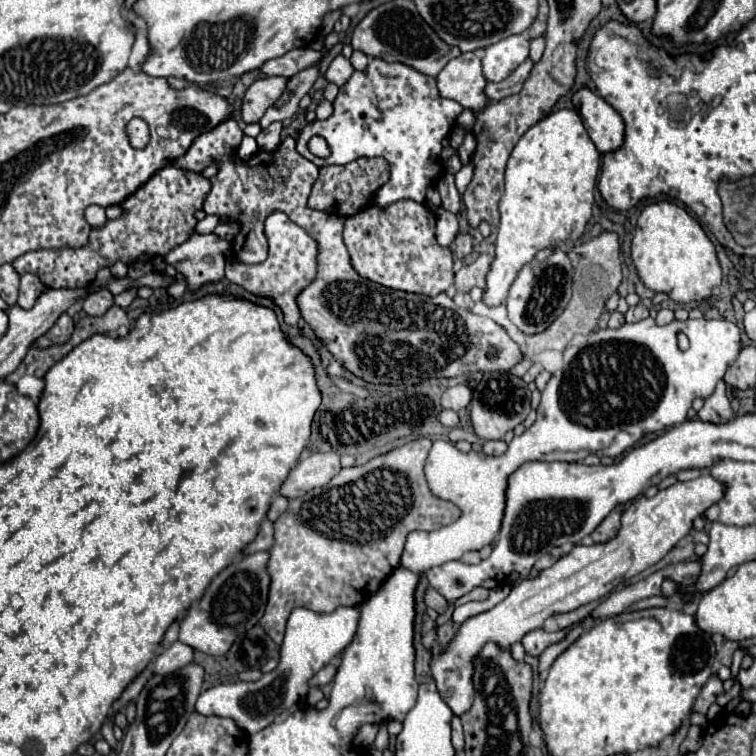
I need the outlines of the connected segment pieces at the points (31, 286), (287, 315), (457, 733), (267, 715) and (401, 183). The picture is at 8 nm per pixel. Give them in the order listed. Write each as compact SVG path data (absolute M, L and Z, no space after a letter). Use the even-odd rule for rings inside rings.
M26 273L20 279L20 297L18 297L18 307L22 309L30 309L34 307L36 299L46 291L48 287L38 279L38 275L34 273Z
M280 211L272 213L266 219L266 235L268 235L268 243L270 243L268 259L258 265L246 265L246 263L238 263L236 259L230 259L226 263L226 277L232 283L242 285L256 295L272 297L274 303L282 307L284 321L294 325L300 319L296 297L314 281L314 275L318 271L318 243L314 243L314 239L308 235L306 229L292 223Z
M460 717L452 719L452 745L456 751L460 751L464 747L464 735L462 735L462 721Z
M298 607L292 611L284 643L280 647L280 663L272 673L264 673L260 681L256 683L222 683L216 685L204 693L200 693L196 701L196 711L200 715L218 715L218 717L230 717L242 727L246 733L258 733L264 727L268 727L282 711L290 709L294 703L298 703L308 693L308 679L326 667L332 657L340 655L346 645L352 641L358 625L360 607L338 607L334 613L318 615L310 609Z
M372 59L364 71L354 71L348 83L340 87L334 99L334 113L326 121L316 119L302 129L296 149L316 167L346 165L360 157L384 157L390 163L390 181L376 191L374 205L386 207L400 199L422 203L426 189L442 175L438 159L442 139L448 137L462 109L460 103L438 95L434 77L414 71L404 63ZM314 135L320 135L328 143L330 157L316 157L308 149L308 141Z

